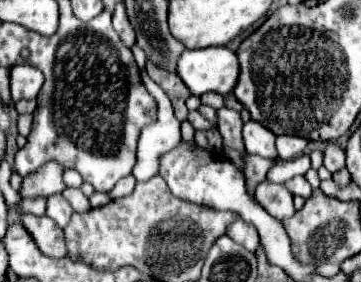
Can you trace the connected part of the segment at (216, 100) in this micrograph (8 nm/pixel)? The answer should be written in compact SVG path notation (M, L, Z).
M206 92L206 94L200 96L200 100L202 100L202 104L208 104L208 106L212 106L216 110L224 106L224 96L216 94L216 92Z

